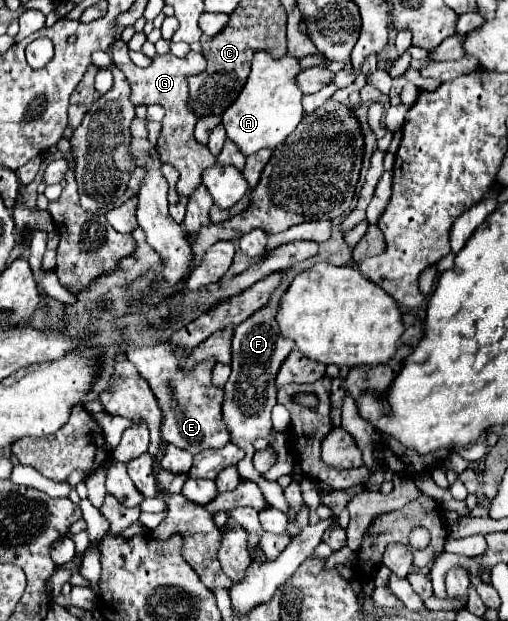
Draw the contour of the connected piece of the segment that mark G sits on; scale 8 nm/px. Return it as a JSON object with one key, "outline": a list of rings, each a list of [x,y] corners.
{"outline":[[[117,40],[111,46],[111,58],[113,64],[127,76],[129,84],[131,84],[131,100],[133,104],[141,106],[141,104],[159,104],[165,108],[165,118],[163,118],[163,128],[159,132],[157,138],[157,150],[161,156],[161,162],[171,164],[177,168],[179,172],[179,180],[177,180],[177,194],[179,196],[191,196],[193,190],[197,190],[197,186],[201,184],[201,174],[205,168],[213,166],[217,162],[217,158],[209,152],[207,146],[201,146],[195,136],[193,136],[193,128],[197,124],[197,118],[189,112],[187,108],[187,96],[189,96],[189,88],[187,88],[187,74],[199,74],[201,70],[205,70],[205,58],[197,52],[189,52],[185,58],[177,58],[171,52],[167,52],[165,56],[155,56],[151,66],[147,68],[139,68],[131,62],[131,58],[127,56],[127,44]]]}

